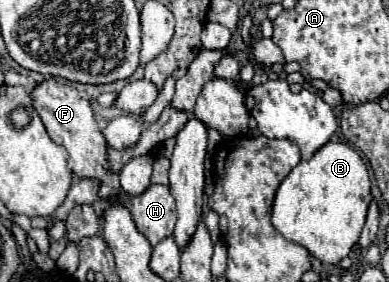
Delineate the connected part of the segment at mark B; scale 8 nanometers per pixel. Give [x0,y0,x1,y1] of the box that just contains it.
[272,142,370,264]

